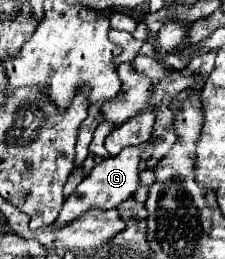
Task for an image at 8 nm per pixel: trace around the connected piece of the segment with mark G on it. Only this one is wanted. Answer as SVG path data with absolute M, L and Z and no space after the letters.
M127 146L121 154L105 158L101 164L95 164L95 168L81 180L81 184L75 188L75 198L65 200L63 210L59 218L55 220L55 226L65 226L67 222L75 220L79 214L87 212L89 208L117 208L121 202L133 196L133 192L139 188L139 162L141 162L141 146Z

